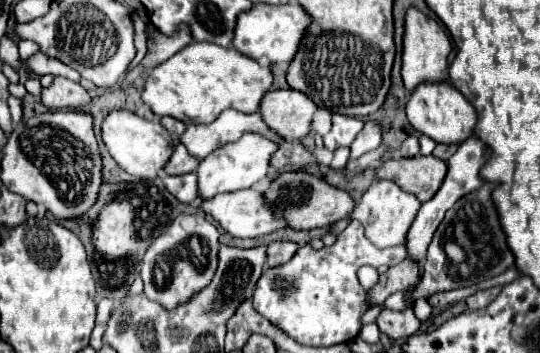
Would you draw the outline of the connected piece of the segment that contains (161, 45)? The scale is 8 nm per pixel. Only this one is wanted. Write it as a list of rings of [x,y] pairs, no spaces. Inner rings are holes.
[[[150,26],[148,52],[136,70],[150,72],[154,68],[154,64],[166,62],[170,56],[174,56],[178,50],[182,50],[190,42],[192,42],[192,38],[190,38],[190,30],[186,30],[186,26],[182,26],[182,30],[178,30],[178,34],[172,34],[172,36],[166,36],[158,28]]]

